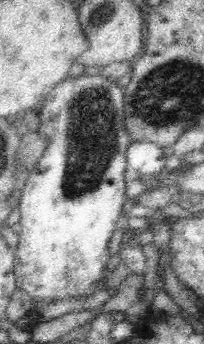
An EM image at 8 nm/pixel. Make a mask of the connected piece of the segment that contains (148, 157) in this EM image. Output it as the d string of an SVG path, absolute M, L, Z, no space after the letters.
M133 142L126 154L126 168L134 173L155 175L164 168L162 149L151 142Z

